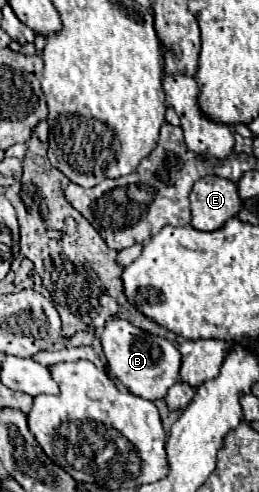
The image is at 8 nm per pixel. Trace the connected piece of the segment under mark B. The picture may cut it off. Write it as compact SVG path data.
M126 319L108 321L100 339L112 373L130 393L148 401L156 401L162 399L166 391L178 381L180 351L168 339L142 331Z

